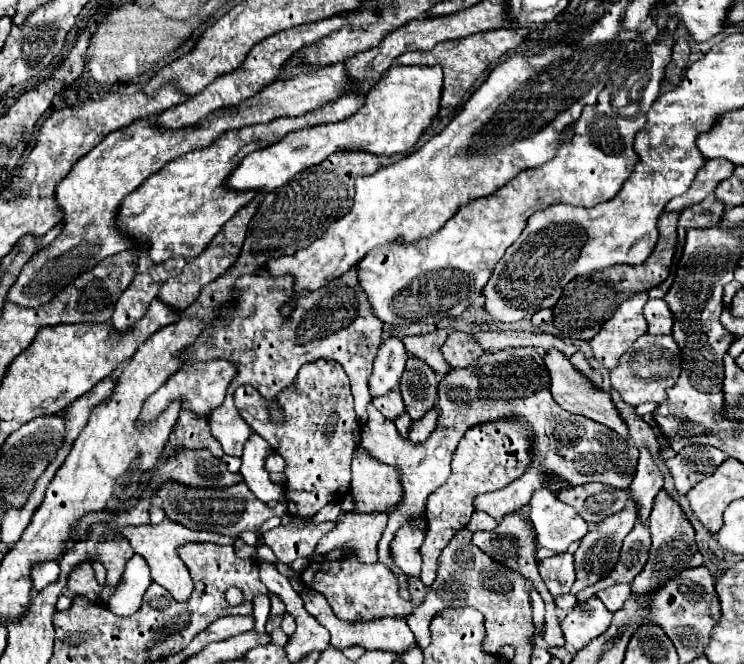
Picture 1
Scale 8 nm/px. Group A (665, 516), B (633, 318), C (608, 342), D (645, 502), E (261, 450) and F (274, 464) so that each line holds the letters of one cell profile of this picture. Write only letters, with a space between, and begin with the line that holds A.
A
B C
D
E
F

